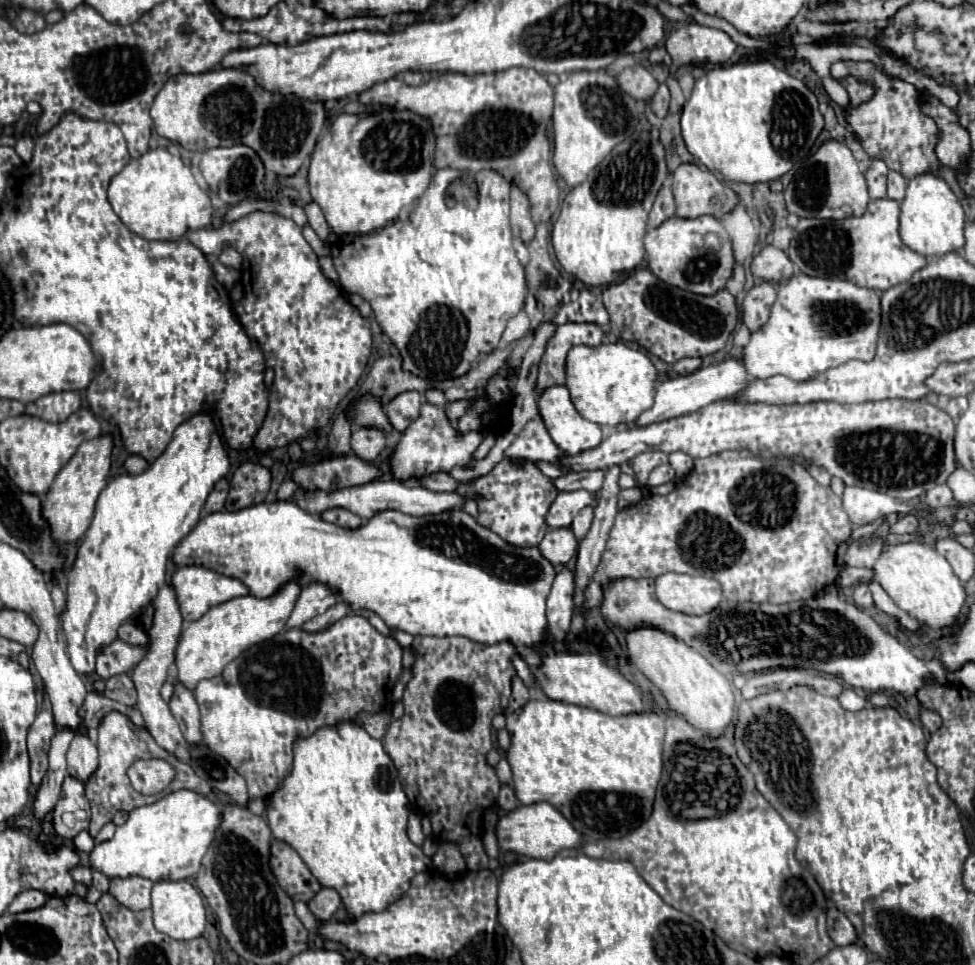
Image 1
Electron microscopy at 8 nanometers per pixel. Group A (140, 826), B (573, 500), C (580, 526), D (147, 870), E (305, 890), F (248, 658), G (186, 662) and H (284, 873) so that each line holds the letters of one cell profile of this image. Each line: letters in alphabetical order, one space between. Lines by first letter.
A D
B
C
E H
F
G

